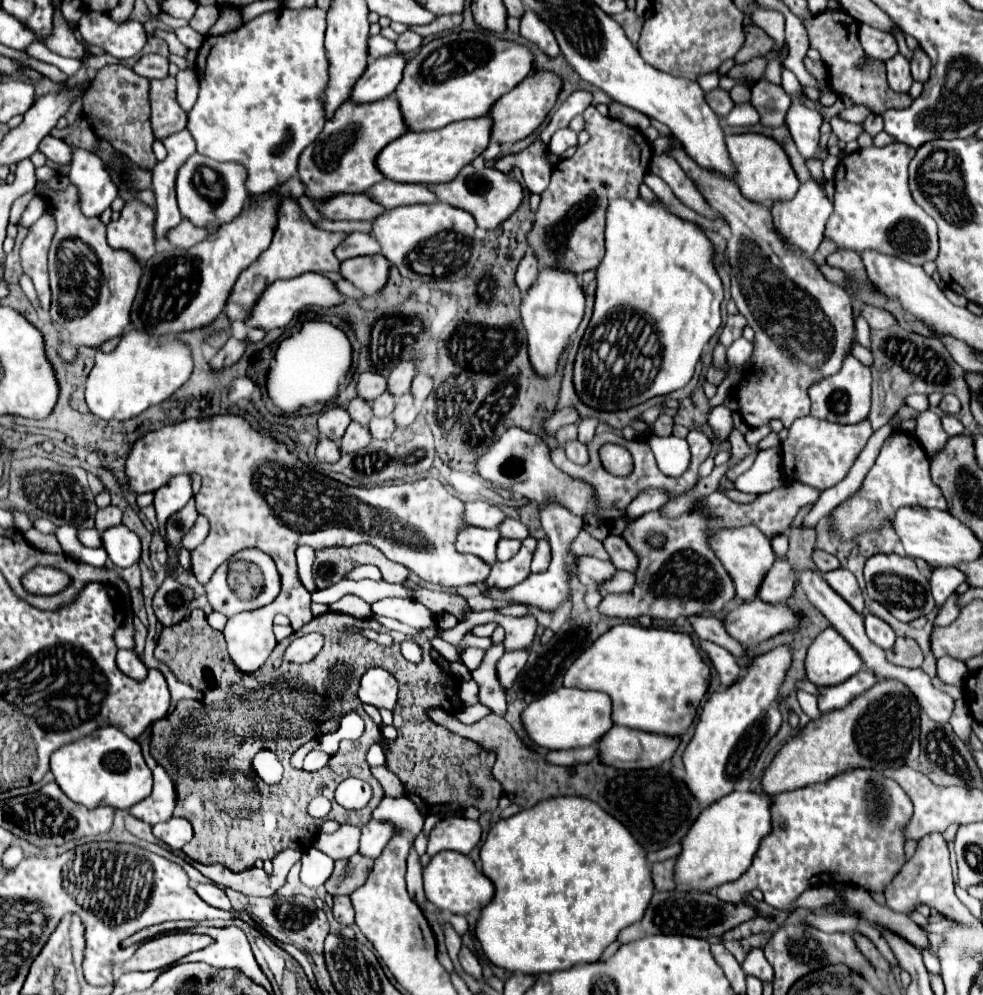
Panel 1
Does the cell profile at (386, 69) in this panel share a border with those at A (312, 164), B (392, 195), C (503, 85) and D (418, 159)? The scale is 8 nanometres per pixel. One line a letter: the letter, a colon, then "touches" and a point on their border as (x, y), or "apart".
A: touches (371, 102)
B: apart
C: touches (401, 76)
D: apart

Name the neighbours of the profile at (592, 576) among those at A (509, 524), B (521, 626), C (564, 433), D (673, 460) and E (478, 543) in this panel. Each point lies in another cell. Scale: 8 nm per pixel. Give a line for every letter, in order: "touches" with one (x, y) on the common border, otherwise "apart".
A: apart
B: apart
C: apart
D: apart
E: apart

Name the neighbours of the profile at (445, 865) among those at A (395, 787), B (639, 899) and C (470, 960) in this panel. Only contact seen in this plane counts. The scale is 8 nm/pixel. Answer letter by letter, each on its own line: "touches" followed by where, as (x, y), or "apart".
A: apart
B: touches (493, 887)
C: apart

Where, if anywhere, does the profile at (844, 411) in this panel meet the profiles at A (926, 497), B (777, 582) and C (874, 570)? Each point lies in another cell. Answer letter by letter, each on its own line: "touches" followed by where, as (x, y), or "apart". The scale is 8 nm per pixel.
A: apart
B: apart
C: apart

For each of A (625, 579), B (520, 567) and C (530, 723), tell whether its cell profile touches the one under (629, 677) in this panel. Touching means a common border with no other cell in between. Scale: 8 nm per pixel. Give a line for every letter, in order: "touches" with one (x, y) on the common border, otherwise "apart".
A: apart
B: apart
C: touches (597, 691)

